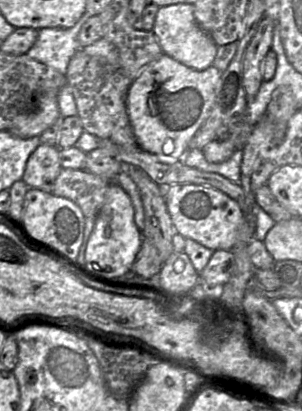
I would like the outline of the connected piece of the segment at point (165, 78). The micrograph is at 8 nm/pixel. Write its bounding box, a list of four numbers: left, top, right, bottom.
[126,54,222,163]

